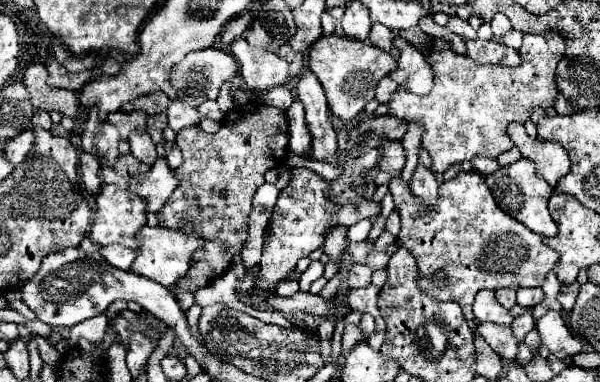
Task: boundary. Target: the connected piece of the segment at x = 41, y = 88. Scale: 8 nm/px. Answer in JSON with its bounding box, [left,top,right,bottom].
[23,64,83,118]

